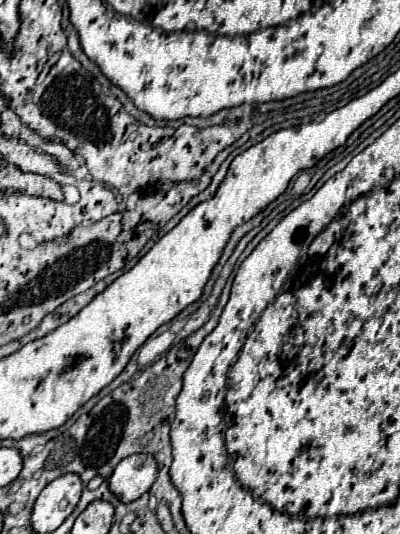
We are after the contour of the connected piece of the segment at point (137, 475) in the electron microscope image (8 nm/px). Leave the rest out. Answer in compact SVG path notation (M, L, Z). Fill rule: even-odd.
M133 454L117 464L113 476L109 478L109 488L121 502L133 502L149 492L155 478L155 458L151 454Z

